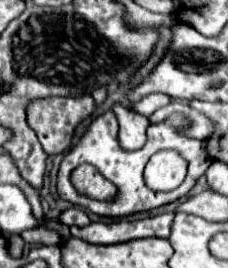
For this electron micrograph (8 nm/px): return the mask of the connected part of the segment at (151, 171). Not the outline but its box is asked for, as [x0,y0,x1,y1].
[144,151,187,191]

